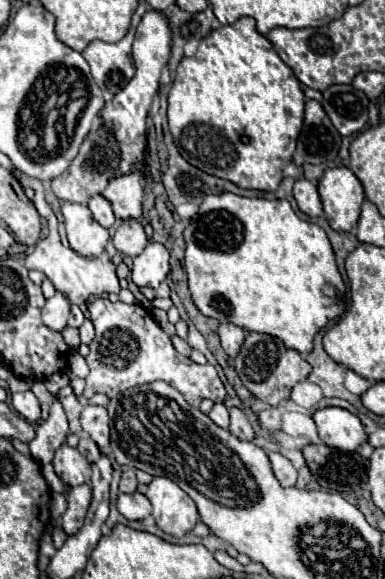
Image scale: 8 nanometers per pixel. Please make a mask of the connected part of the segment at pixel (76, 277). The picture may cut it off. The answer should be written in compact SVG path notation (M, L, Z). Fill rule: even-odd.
M17 173L17 175L19 175L19 181L21 181L21 185L24 188L29 187L35 191L33 203L35 203L39 215L43 219L47 219L47 223L49 223L49 235L35 245L35 249L33 249L31 255L25 257L25 267L27 269L43 271L53 281L55 289L63 291L73 305L87 303L87 299L91 295L101 297L105 293L119 293L121 287L119 287L119 277L117 277L117 265L113 261L105 261L105 259L99 259L99 257L83 257L77 251L63 247L61 241L59 241L59 235L57 235L57 217L55 217L55 213L51 211L51 207L45 201L44 188L41 181L27 177L23 173Z

